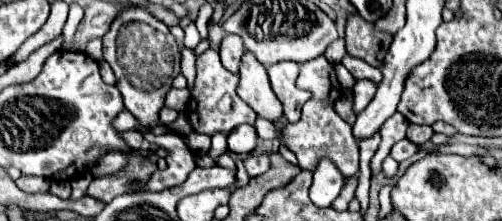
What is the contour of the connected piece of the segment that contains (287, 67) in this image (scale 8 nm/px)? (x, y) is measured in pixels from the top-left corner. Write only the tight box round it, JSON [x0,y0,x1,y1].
[267,61,311,123]

